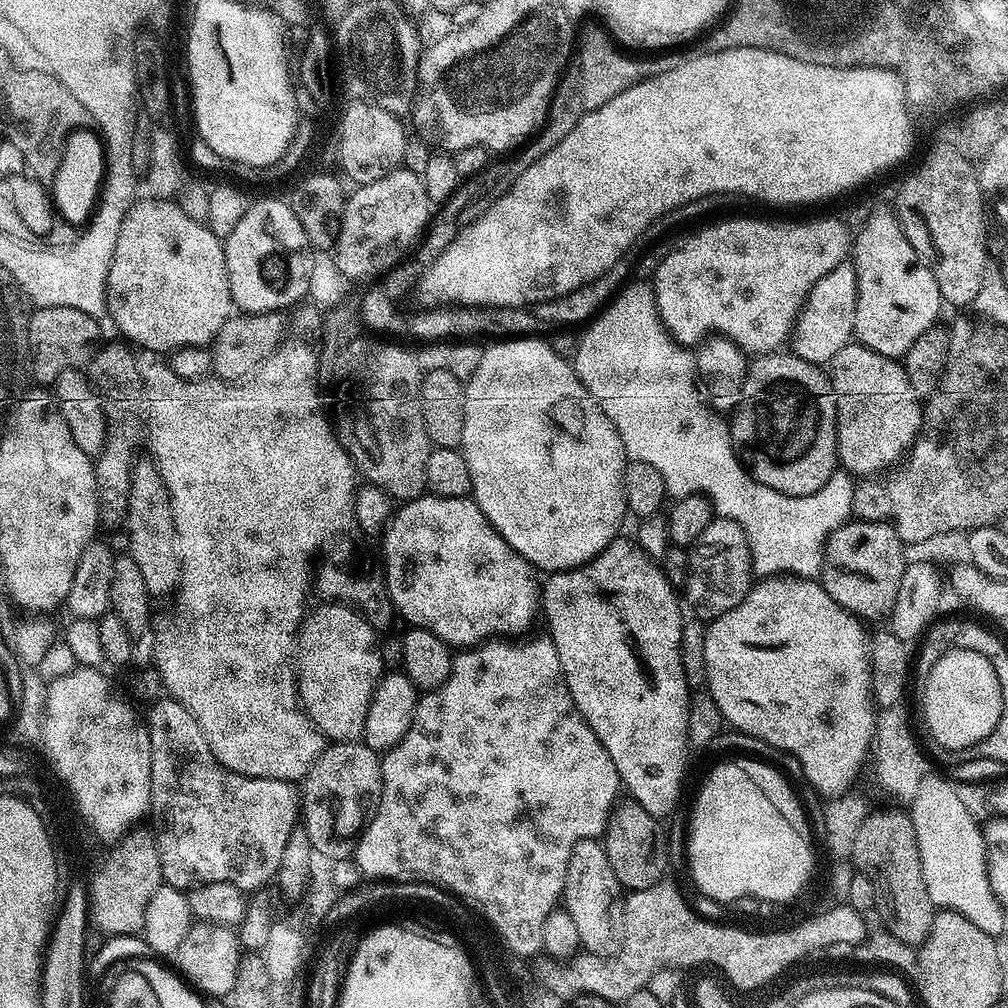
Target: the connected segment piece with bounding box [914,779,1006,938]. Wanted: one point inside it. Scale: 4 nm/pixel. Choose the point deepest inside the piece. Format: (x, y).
(954, 857)

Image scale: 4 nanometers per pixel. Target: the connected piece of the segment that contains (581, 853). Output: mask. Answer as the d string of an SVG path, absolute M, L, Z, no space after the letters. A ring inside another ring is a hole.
M599 839L580 842L572 851L570 866L566 870L562 908L574 918L574 923L578 926L580 947L585 953L604 954L600 952L606 951L611 946L612 911L615 908L617 911L621 892L620 883L610 866L603 843ZM616 895L618 895L617 900Z

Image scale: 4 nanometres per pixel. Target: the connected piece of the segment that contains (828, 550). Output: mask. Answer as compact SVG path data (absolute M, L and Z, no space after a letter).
M859 518L836 530L824 548L824 567L819 579L826 594L861 622L891 617L898 582L902 582L906 545L889 524Z

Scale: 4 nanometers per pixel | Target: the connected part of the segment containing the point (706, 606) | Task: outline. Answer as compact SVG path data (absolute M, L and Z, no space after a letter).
M713 518L710 526L698 534L688 552L688 581L683 586L682 596L692 607L691 615L705 622L717 620L746 598L753 583L752 555L742 526L733 520Z

